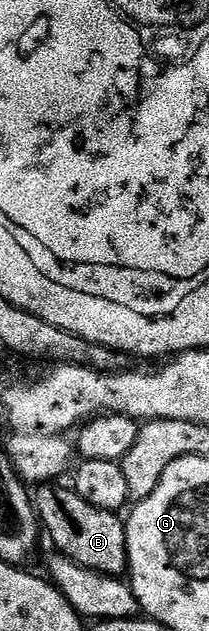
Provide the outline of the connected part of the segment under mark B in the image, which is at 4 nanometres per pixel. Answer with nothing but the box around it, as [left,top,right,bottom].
[33,482,127,576]

